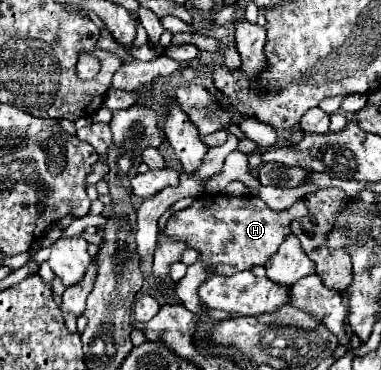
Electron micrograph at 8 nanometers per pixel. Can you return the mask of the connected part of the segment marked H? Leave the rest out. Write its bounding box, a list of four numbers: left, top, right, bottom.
[164,197,306,313]

